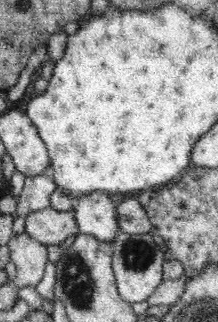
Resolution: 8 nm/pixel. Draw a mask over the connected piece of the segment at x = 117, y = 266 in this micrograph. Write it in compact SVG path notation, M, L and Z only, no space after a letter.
M118 232L112 241L112 269L118 285L118 293L129 303L144 302L163 281L162 264L164 250L148 234L128 234Z

